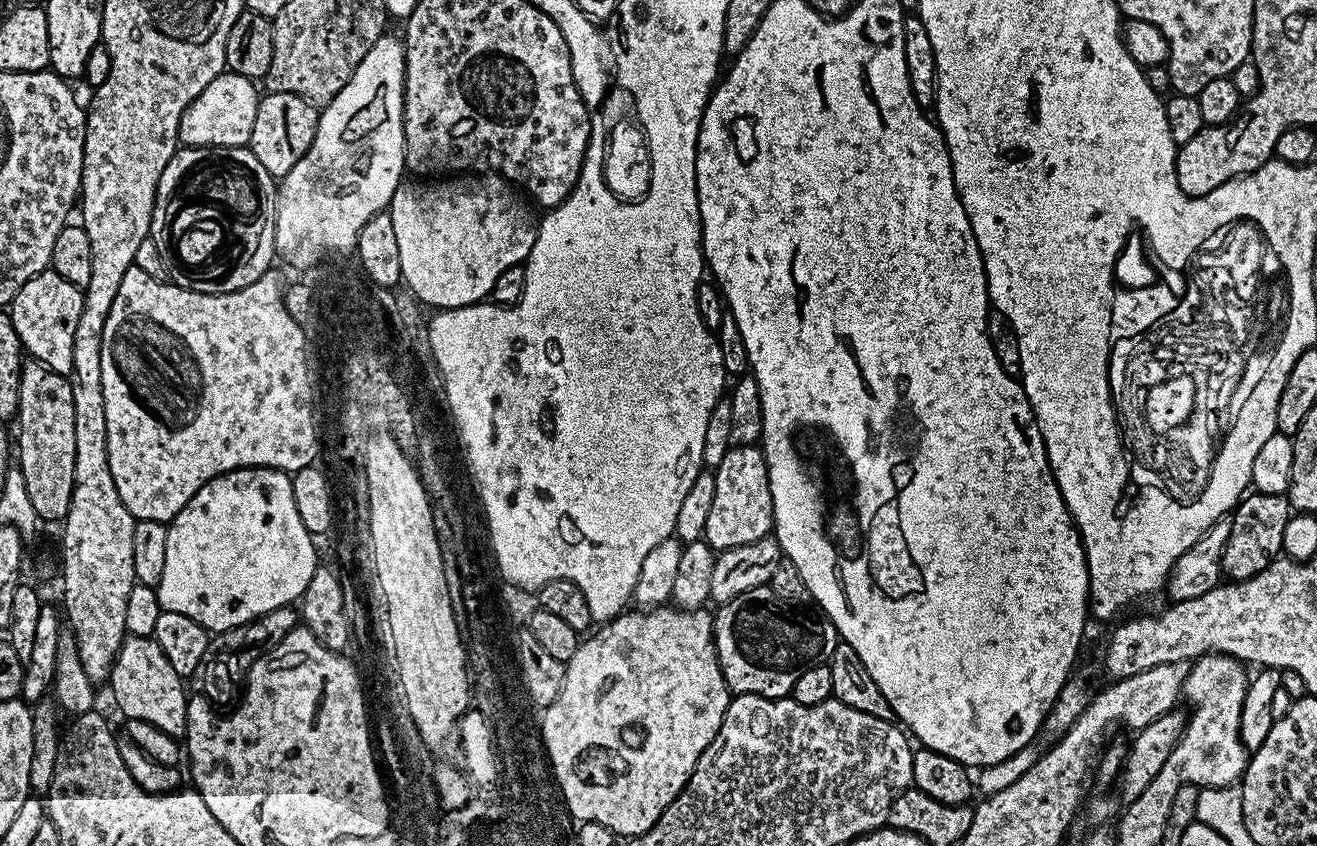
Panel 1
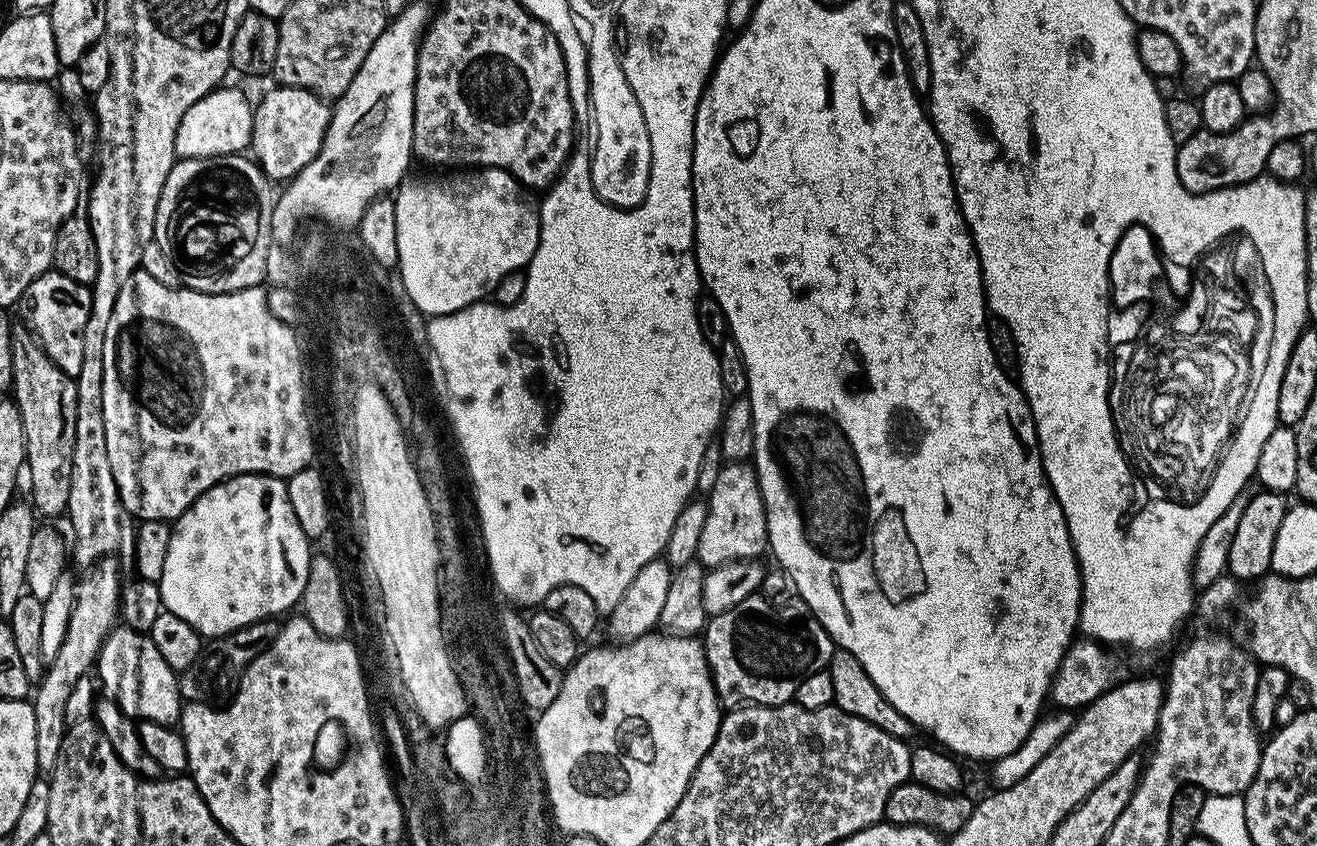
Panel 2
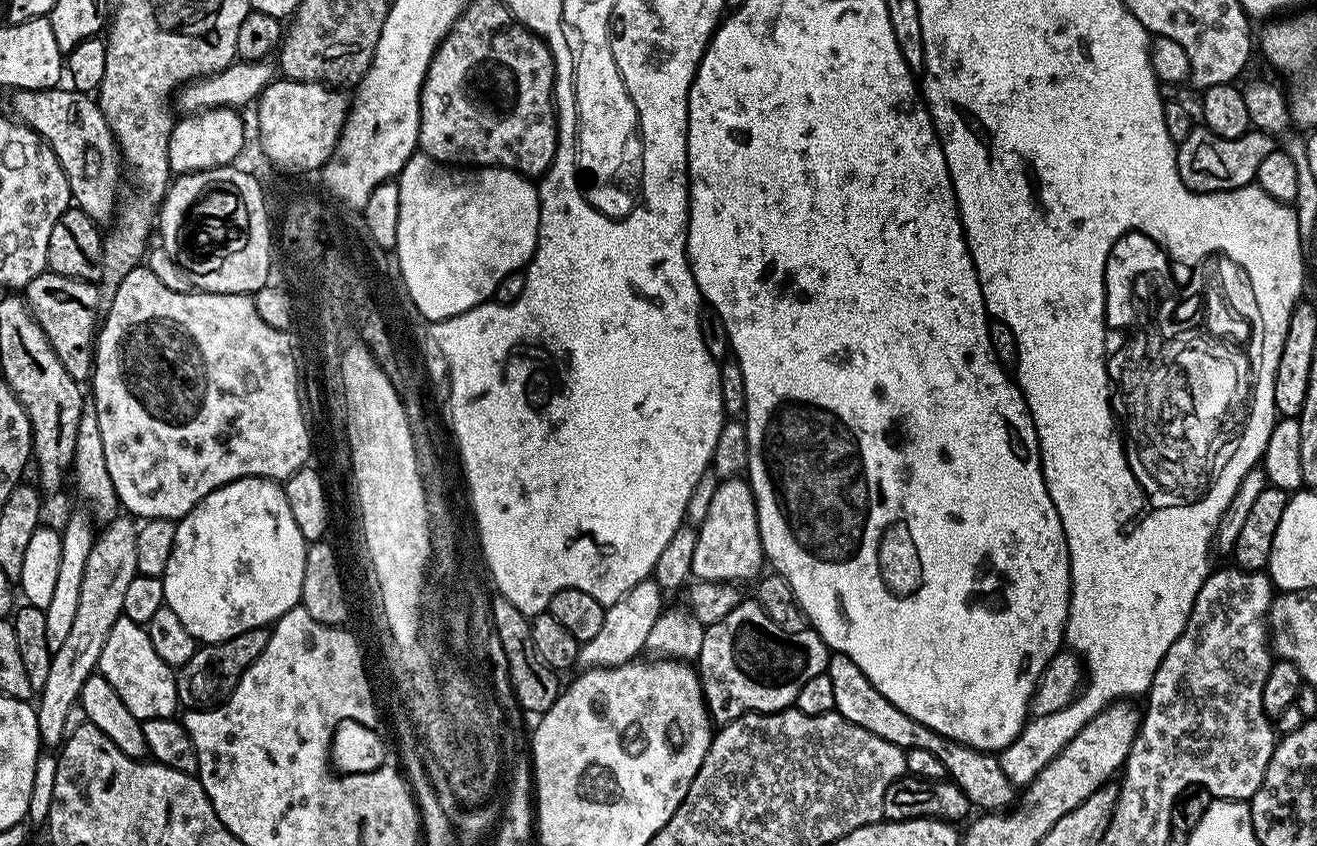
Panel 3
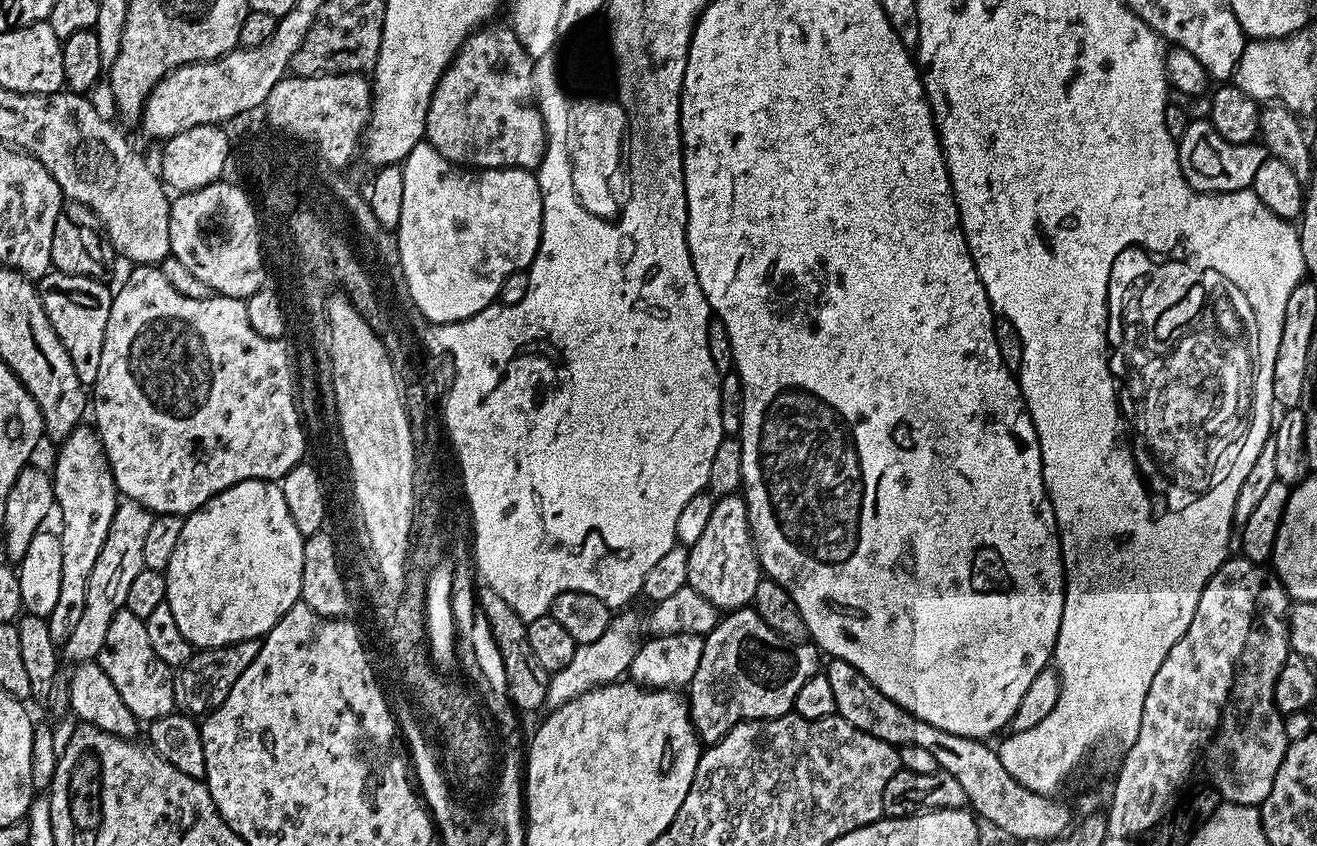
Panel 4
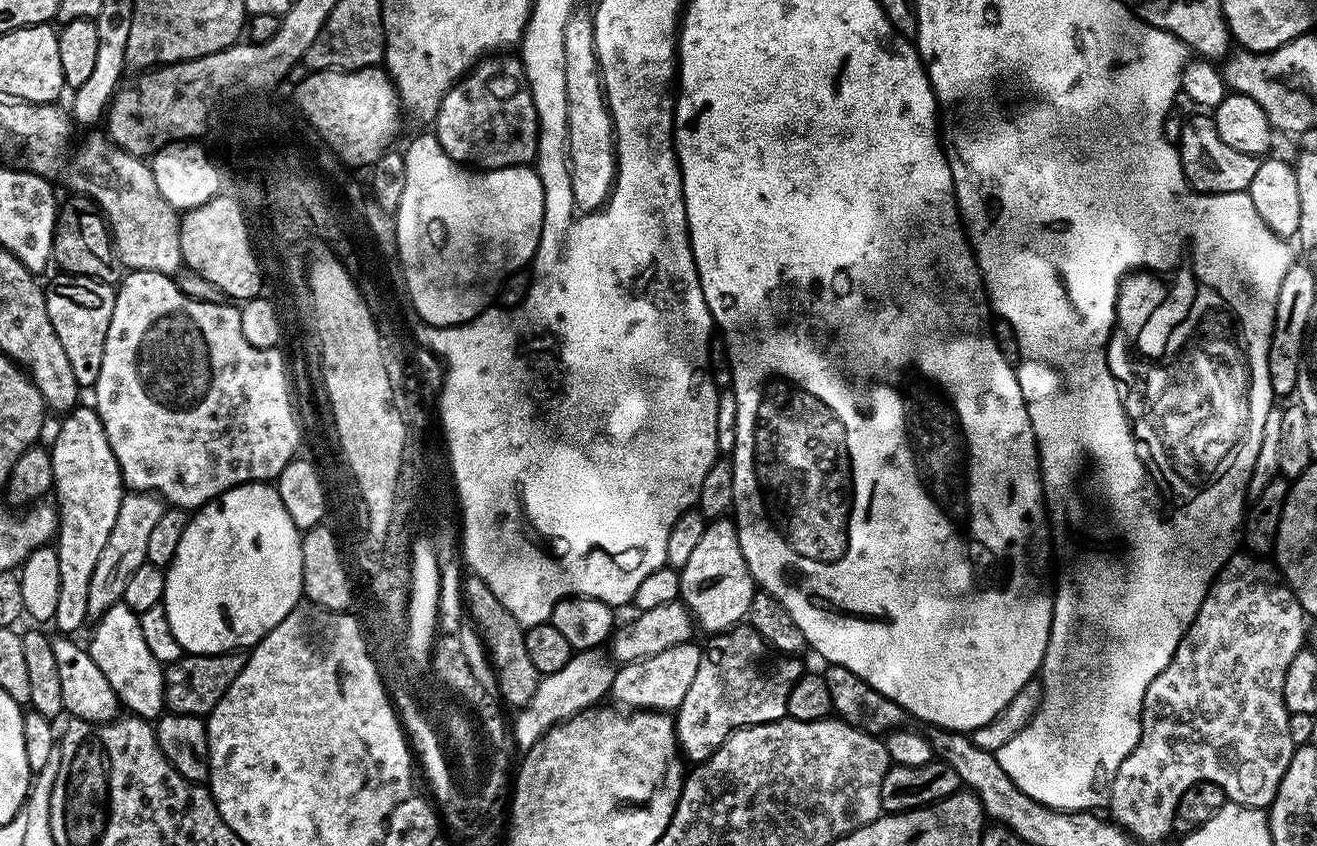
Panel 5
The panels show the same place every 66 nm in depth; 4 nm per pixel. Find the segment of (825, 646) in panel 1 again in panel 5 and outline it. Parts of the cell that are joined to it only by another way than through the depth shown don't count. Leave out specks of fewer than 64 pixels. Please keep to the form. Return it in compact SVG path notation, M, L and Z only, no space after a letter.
M741 622L735 628L729 628L726 632L715 633L711 637L712 640L707 645L703 645L700 661L698 662L698 670L694 674L694 682L690 682L690 690L686 690L686 698L682 698L679 708L674 712L674 723L676 726L676 739L678 741L678 748L685 757L686 755L692 759L692 762L703 762L709 760L719 748L724 744L724 739L728 737L731 732L735 732L738 728L746 728L749 724L765 724L766 722L774 722L775 720L783 720L788 716L788 695L790 690L794 690L794 682L798 682L798 678L804 675L805 665L799 664L799 659L796 656L786 656L768 647L768 643L756 633L752 625L747 622Z

